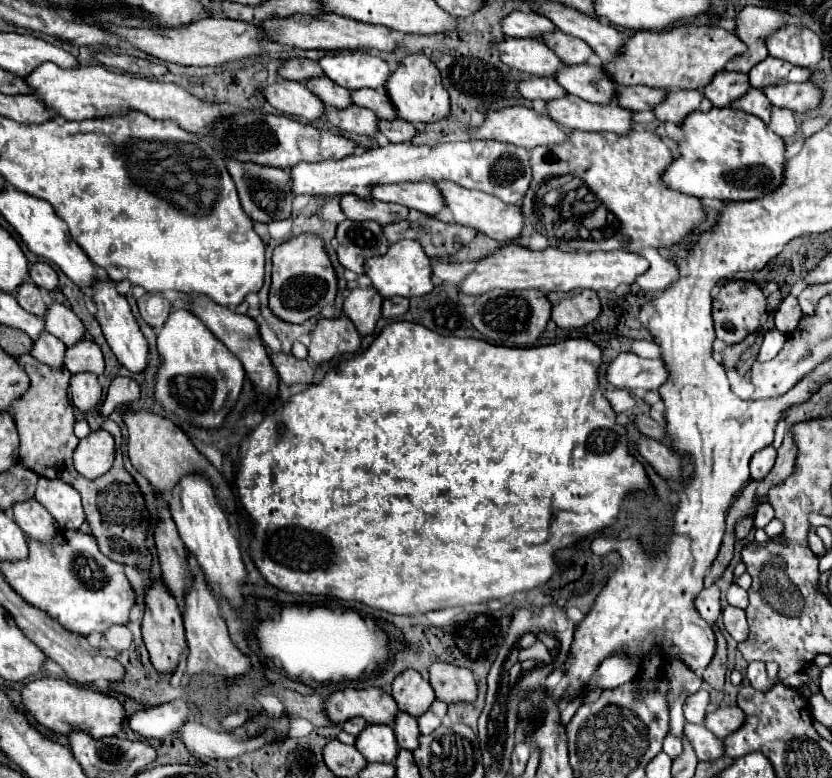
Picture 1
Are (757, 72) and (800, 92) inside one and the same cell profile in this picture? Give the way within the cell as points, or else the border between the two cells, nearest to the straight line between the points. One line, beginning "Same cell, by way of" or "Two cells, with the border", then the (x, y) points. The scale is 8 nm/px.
Two cells, with the border (761, 90), (763, 88), (768, 88), (770, 85), (781, 85), (788, 84), (791, 82), (811, 82)

